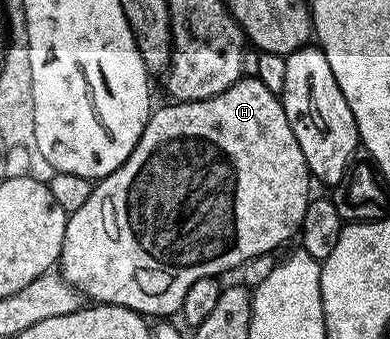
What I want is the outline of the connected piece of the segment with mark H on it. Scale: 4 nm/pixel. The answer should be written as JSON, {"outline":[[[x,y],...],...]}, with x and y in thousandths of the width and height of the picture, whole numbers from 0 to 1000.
{"outline":[[[626,230],[546,289],[428,301],[421,319],[400,316],[390,327],[326,475],[297,507],[236,552],[228,587],[218,608],[208,608],[208,619],[174,634],[162,746],[151,752],[149,788],[162,823],[179,832],[226,888],[321,903],[369,938],[438,938],[446,920],[451,929],[467,912],[474,864],[485,844],[495,844],[495,832],[505,832],[505,820],[556,820],[577,796],[618,785],[618,773],[638,773],[638,761],[703,746],[703,732],[721,729],[744,696],[749,705],[777,664],[782,619],[803,584],[797,543],[797,504],[782,478],[782,454],[772,454],[772,431],[762,431],[762,407],[751,407],[751,372],[741,372],[741,348],[731,348],[726,298],[700,265],[690,265],[690,254],[679,254],[679,242],[659,230]]]}

